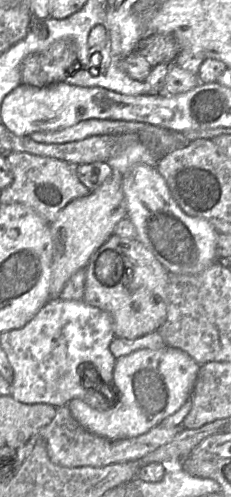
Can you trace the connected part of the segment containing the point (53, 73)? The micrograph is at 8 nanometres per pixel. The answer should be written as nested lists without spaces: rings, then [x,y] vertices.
[[[71,39],[52,43],[46,50],[27,56],[20,65],[21,84],[34,87],[65,82],[77,64],[76,45]]]

